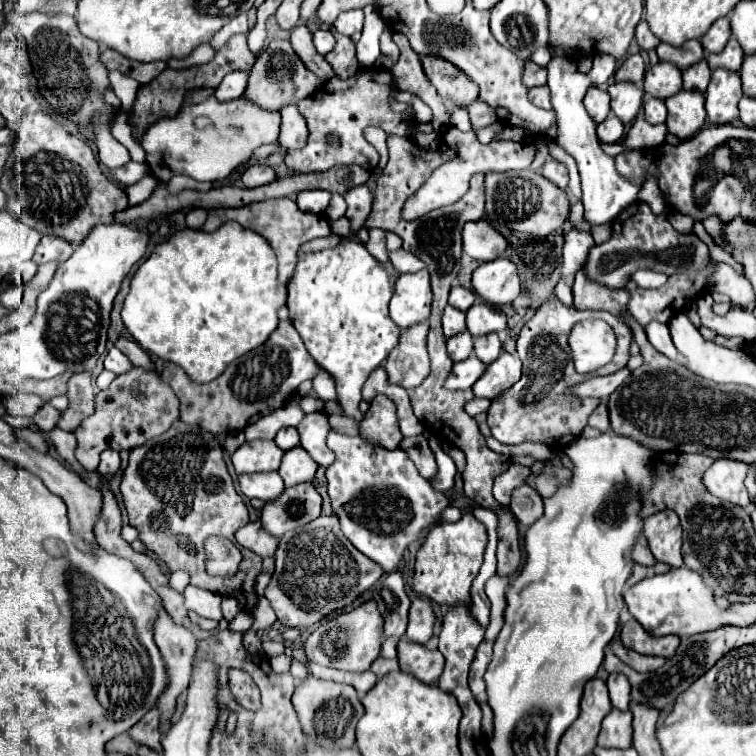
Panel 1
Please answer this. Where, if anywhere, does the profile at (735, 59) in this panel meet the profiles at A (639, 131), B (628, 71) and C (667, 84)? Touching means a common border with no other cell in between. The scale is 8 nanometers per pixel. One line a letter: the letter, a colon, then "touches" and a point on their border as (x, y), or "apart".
A: apart
B: apart
C: apart

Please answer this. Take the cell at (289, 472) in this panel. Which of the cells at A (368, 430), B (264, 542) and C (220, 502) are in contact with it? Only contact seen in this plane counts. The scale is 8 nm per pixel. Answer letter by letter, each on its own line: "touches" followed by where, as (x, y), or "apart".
A: apart
B: apart
C: apart

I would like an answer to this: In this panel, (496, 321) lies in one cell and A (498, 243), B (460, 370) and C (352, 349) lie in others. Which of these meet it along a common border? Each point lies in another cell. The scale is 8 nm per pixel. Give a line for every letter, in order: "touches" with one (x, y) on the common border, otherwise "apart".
A: apart
B: apart
C: apart

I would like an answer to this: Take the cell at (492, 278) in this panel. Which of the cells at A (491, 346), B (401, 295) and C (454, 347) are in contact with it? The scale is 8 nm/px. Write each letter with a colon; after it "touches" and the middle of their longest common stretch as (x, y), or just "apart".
A: apart
B: apart
C: apart

